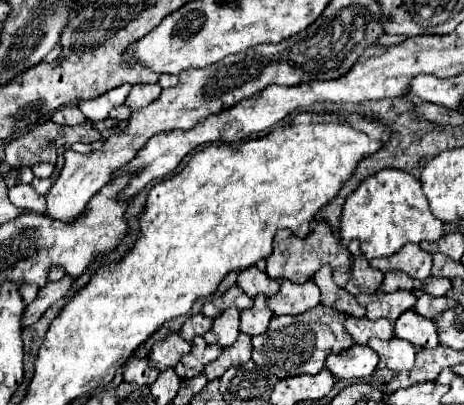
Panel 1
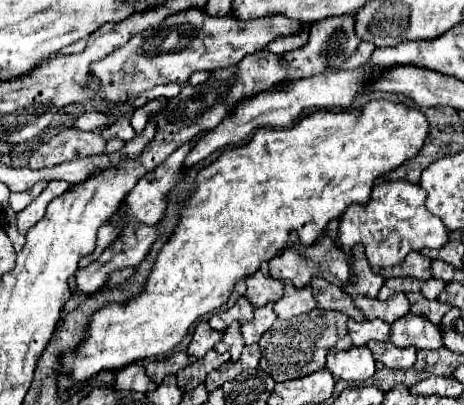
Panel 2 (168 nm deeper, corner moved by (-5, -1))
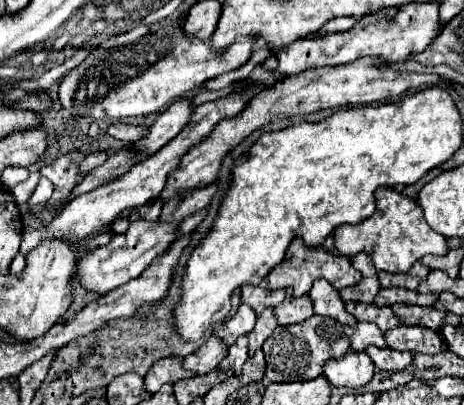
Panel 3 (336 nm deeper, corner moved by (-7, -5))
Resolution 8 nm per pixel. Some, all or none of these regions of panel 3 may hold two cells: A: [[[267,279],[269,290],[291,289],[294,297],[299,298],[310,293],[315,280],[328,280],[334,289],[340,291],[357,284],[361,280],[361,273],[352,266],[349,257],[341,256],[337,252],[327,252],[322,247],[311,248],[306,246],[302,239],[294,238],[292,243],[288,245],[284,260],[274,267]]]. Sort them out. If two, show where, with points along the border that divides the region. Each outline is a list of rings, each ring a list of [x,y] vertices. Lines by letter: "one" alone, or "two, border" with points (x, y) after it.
A: one

